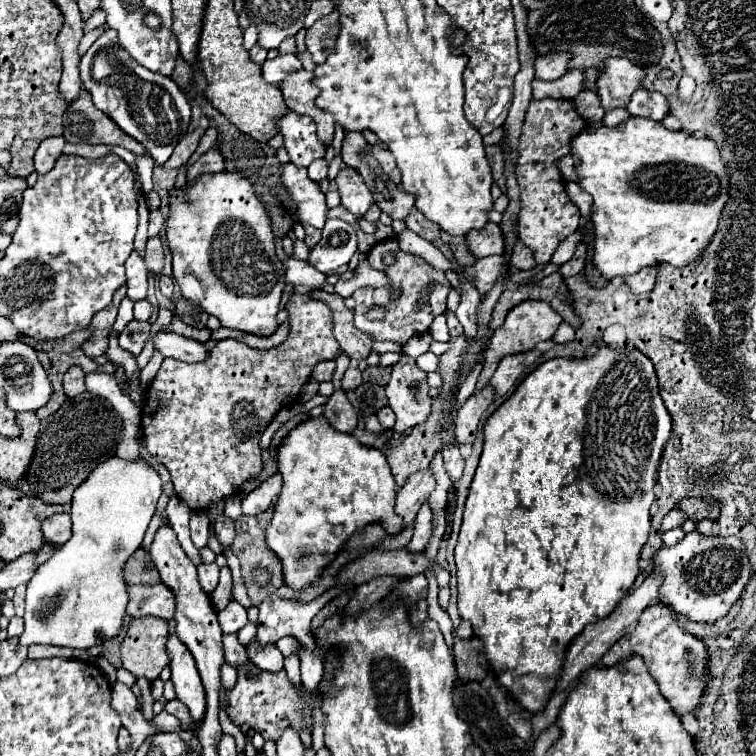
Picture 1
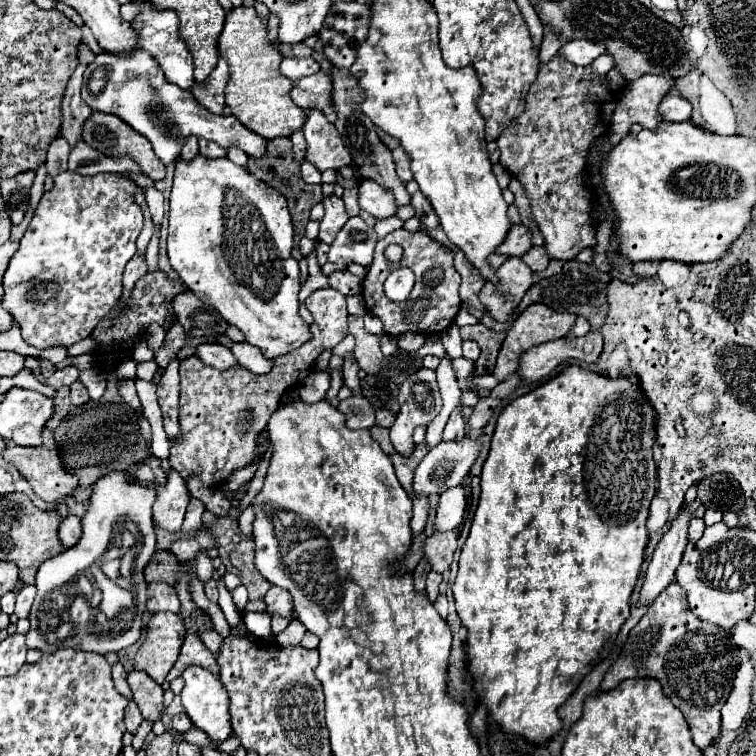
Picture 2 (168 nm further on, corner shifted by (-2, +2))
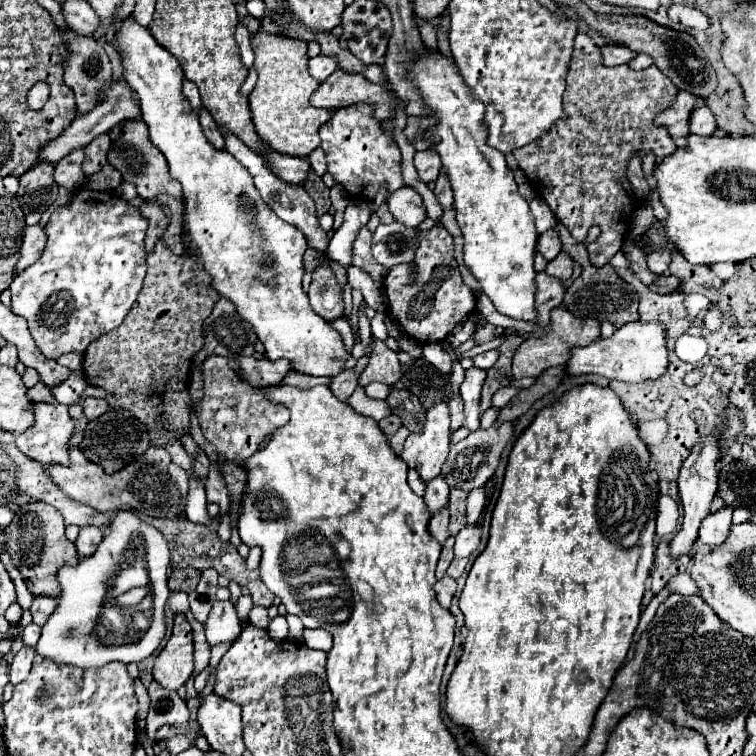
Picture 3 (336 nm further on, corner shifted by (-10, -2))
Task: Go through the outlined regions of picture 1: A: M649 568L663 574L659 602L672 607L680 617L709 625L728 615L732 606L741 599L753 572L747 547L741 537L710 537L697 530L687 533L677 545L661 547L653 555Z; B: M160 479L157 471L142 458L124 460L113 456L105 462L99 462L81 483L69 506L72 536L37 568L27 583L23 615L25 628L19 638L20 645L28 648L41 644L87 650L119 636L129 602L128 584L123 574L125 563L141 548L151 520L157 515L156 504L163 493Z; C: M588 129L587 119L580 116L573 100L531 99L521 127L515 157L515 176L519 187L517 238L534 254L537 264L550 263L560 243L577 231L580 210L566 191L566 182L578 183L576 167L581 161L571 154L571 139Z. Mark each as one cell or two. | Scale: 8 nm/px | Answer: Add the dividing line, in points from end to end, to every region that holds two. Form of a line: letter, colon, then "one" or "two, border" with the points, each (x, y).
A: one
B: one
C: two, border (570, 154), (564, 155), (558, 161), (559, 172), (567, 181)

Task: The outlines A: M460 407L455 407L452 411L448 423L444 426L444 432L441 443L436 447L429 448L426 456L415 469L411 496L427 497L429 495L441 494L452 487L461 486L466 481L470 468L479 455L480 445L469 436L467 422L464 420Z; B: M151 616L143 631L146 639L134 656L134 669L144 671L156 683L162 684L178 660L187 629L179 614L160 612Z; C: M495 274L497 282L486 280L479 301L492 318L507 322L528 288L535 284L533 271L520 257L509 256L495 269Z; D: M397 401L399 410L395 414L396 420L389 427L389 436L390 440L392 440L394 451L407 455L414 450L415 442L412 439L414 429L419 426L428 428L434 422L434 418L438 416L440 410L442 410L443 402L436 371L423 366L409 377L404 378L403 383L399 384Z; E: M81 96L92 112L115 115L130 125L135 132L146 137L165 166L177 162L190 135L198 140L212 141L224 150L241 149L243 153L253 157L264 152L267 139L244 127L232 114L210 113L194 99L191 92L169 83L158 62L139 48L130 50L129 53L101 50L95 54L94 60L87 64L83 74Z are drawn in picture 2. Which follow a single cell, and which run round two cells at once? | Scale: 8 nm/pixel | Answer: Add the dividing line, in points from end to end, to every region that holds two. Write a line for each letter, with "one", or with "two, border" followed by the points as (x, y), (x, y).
A: two, border (468, 436), (460, 443), (442, 440)
B: one
C: one
D: one
E: one

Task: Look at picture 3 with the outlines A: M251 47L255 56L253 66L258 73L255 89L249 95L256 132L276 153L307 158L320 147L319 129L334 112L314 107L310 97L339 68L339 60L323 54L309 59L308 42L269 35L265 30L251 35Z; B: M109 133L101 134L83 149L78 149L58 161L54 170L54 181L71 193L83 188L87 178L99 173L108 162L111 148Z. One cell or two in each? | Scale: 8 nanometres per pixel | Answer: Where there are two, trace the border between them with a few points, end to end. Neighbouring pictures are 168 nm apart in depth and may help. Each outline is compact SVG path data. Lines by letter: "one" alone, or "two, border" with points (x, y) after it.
A: two, border (309, 59), (308, 71), (320, 82)
B: two, border (84, 150), (81, 171), (87, 177)

